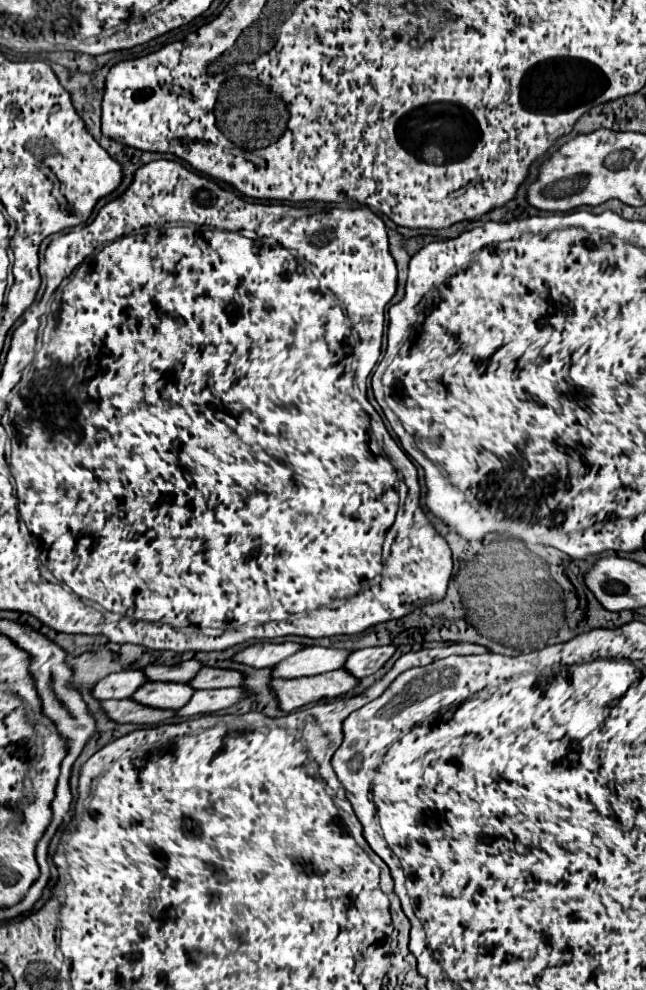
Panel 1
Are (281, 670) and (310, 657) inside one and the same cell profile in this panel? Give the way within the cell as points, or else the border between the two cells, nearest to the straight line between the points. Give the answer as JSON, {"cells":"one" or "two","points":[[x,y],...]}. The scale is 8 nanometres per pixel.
{"cells":"one","points":[[297,666]]}

